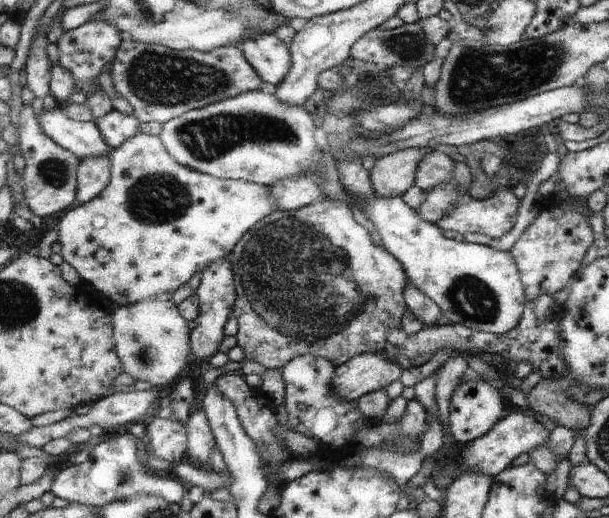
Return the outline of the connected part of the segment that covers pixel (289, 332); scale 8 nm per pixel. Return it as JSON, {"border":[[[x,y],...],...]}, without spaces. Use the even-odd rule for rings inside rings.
{"border":[[[324,198],[319,203],[314,203],[298,210],[279,209],[245,232],[241,241],[230,253],[229,261],[232,263],[236,292],[239,295],[232,311],[232,315],[239,322],[236,341],[245,350],[246,358],[257,361],[266,369],[283,370],[291,360],[303,354],[311,353],[314,356],[324,357],[330,359],[336,366],[340,366],[362,353],[386,352],[389,348],[389,331],[391,328],[401,328],[400,318],[402,313],[407,310],[404,291],[409,281],[403,264],[394,255],[391,255],[387,248],[375,245],[369,232],[370,226],[356,215],[353,207],[339,198]]]}

